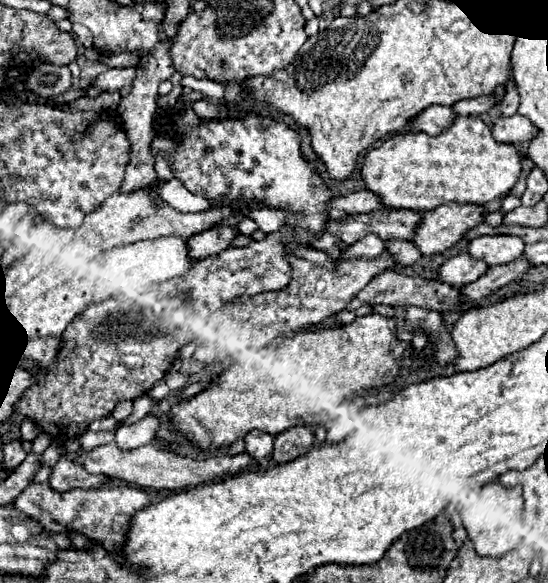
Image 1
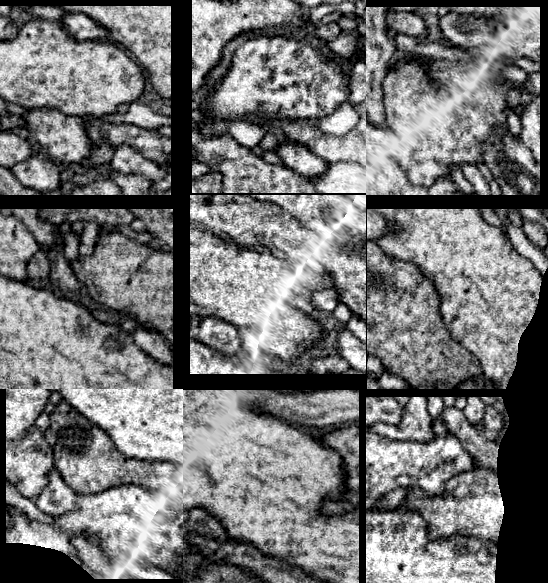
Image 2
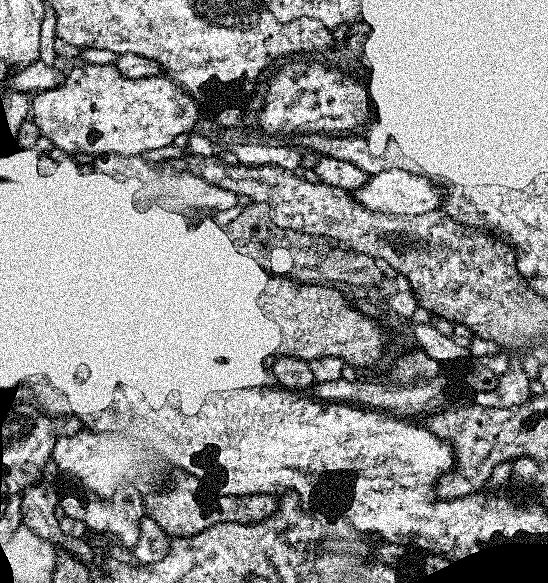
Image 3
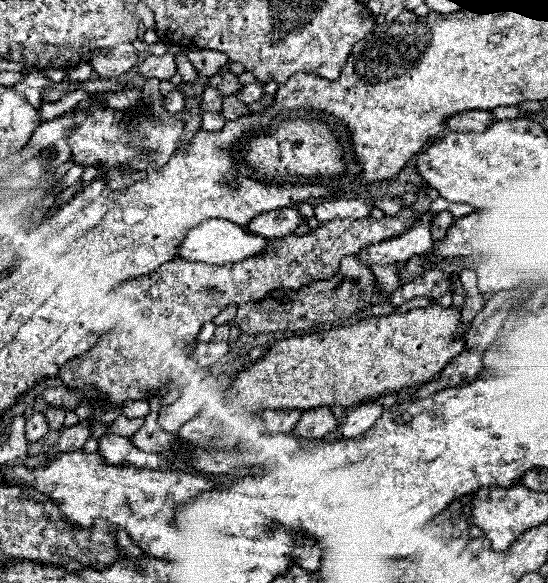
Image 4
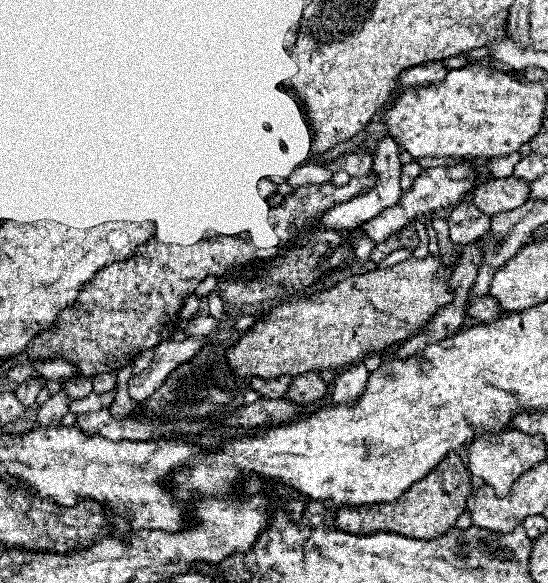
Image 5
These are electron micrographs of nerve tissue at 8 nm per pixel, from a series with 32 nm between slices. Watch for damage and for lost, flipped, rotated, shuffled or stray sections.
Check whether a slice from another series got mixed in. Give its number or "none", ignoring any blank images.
none

